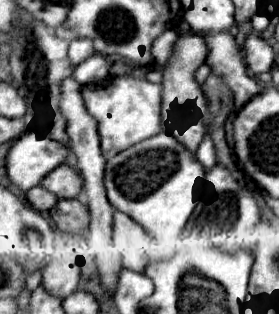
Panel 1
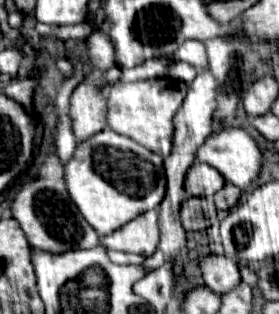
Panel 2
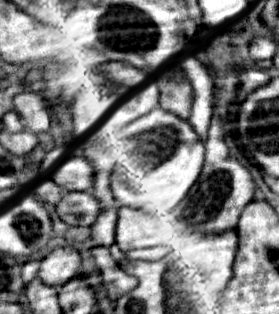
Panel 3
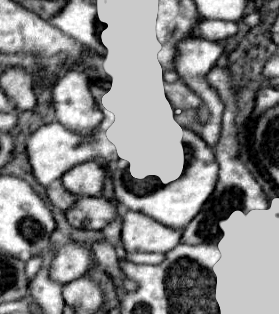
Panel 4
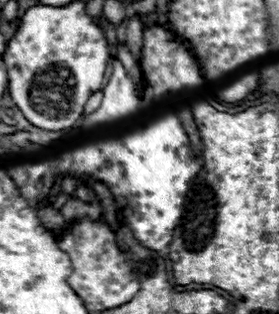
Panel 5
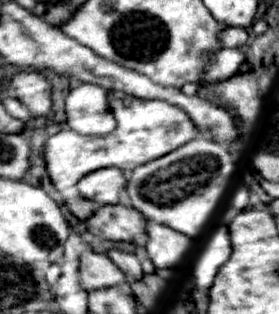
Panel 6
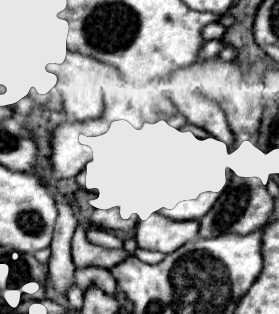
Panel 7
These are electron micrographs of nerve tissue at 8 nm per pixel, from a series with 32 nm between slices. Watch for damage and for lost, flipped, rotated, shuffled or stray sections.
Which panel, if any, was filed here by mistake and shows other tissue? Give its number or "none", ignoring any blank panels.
5

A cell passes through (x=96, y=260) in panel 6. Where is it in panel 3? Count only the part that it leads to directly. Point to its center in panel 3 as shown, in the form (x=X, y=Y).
(x=59, y=267)

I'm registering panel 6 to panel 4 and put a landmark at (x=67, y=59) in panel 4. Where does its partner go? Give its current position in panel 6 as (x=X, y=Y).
(x=83, y=68)

